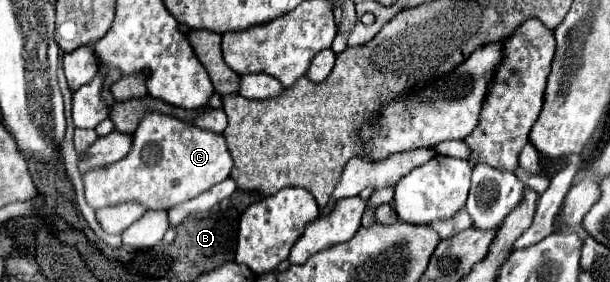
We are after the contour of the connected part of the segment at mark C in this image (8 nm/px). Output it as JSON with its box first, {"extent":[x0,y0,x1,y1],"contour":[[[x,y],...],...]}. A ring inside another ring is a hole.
{"extent":[83,112,233,210],"contour":[[[147,112],[133,138],[133,148],[125,160],[91,168],[83,174],[85,198],[93,208],[121,204],[125,200],[141,200],[149,210],[169,210],[199,196],[231,174],[233,160],[225,138],[189,122],[181,122],[175,116]]]}

